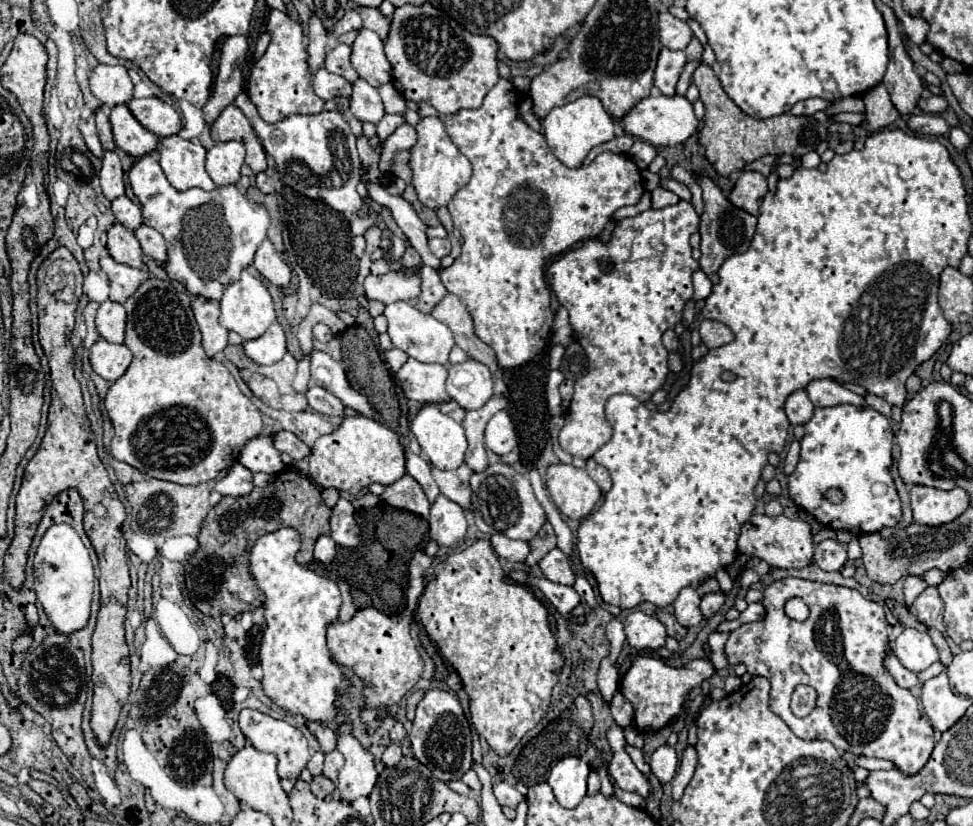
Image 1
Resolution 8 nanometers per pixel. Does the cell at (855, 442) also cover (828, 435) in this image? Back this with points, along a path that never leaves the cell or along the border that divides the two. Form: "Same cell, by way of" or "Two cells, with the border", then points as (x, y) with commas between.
Same cell, by way of (841, 442)

